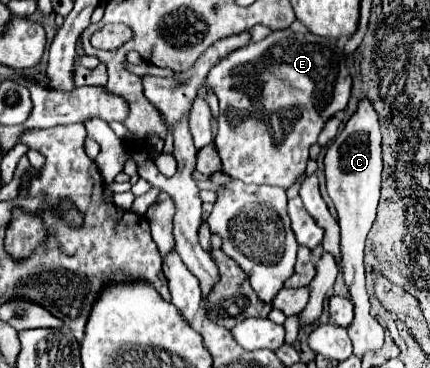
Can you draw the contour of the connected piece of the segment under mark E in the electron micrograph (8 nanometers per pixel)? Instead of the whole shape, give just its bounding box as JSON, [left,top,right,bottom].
[206,29,352,189]

